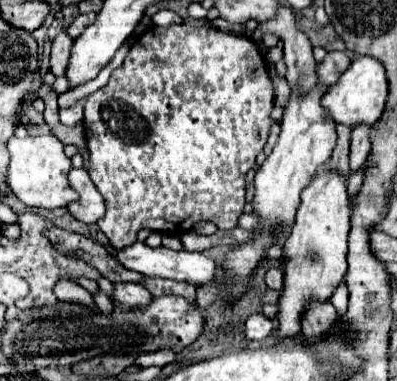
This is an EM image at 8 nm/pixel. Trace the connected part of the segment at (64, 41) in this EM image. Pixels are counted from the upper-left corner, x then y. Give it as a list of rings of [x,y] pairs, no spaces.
[[[63,31],[57,35],[57,39],[53,41],[53,47],[51,47],[51,73],[55,77],[59,75],[65,75],[67,71],[67,63],[71,59],[71,49],[73,49],[73,39]]]

